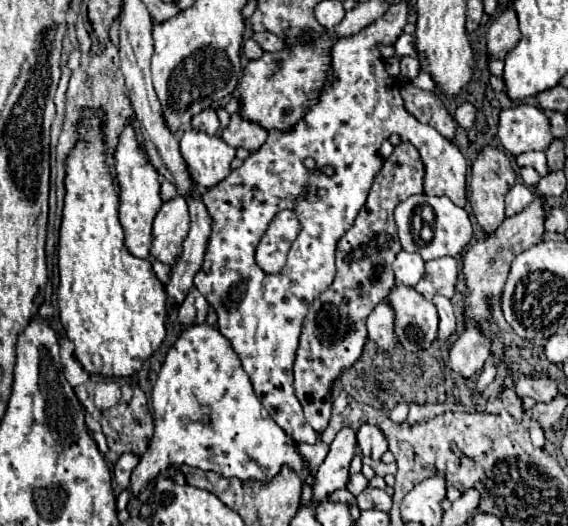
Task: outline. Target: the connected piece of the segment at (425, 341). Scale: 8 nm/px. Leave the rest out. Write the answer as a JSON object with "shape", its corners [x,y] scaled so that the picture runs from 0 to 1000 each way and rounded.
{"shape":[[[697,538],[680,565],[694,591],[694,633],[718,667],[754,663],[771,637],[771,595],[761,572],[750,572],[729,546]]]}

